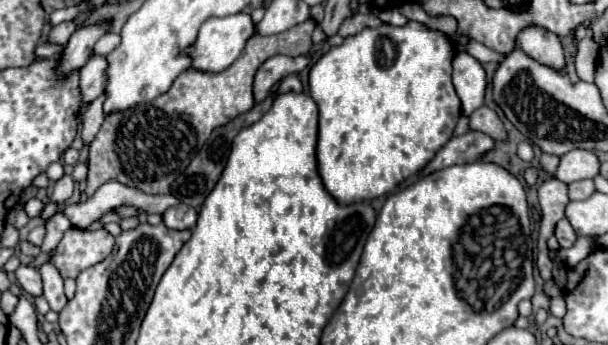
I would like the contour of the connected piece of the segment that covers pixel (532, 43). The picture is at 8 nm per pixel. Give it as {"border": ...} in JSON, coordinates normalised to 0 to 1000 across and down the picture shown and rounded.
{"border":[[[868,78],[855,96],[852,125],[865,159],[888,177],[891,188],[901,188],[905,200],[921,200],[921,206],[931,200],[928,142],[921,113],[911,96],[885,78]]]}

